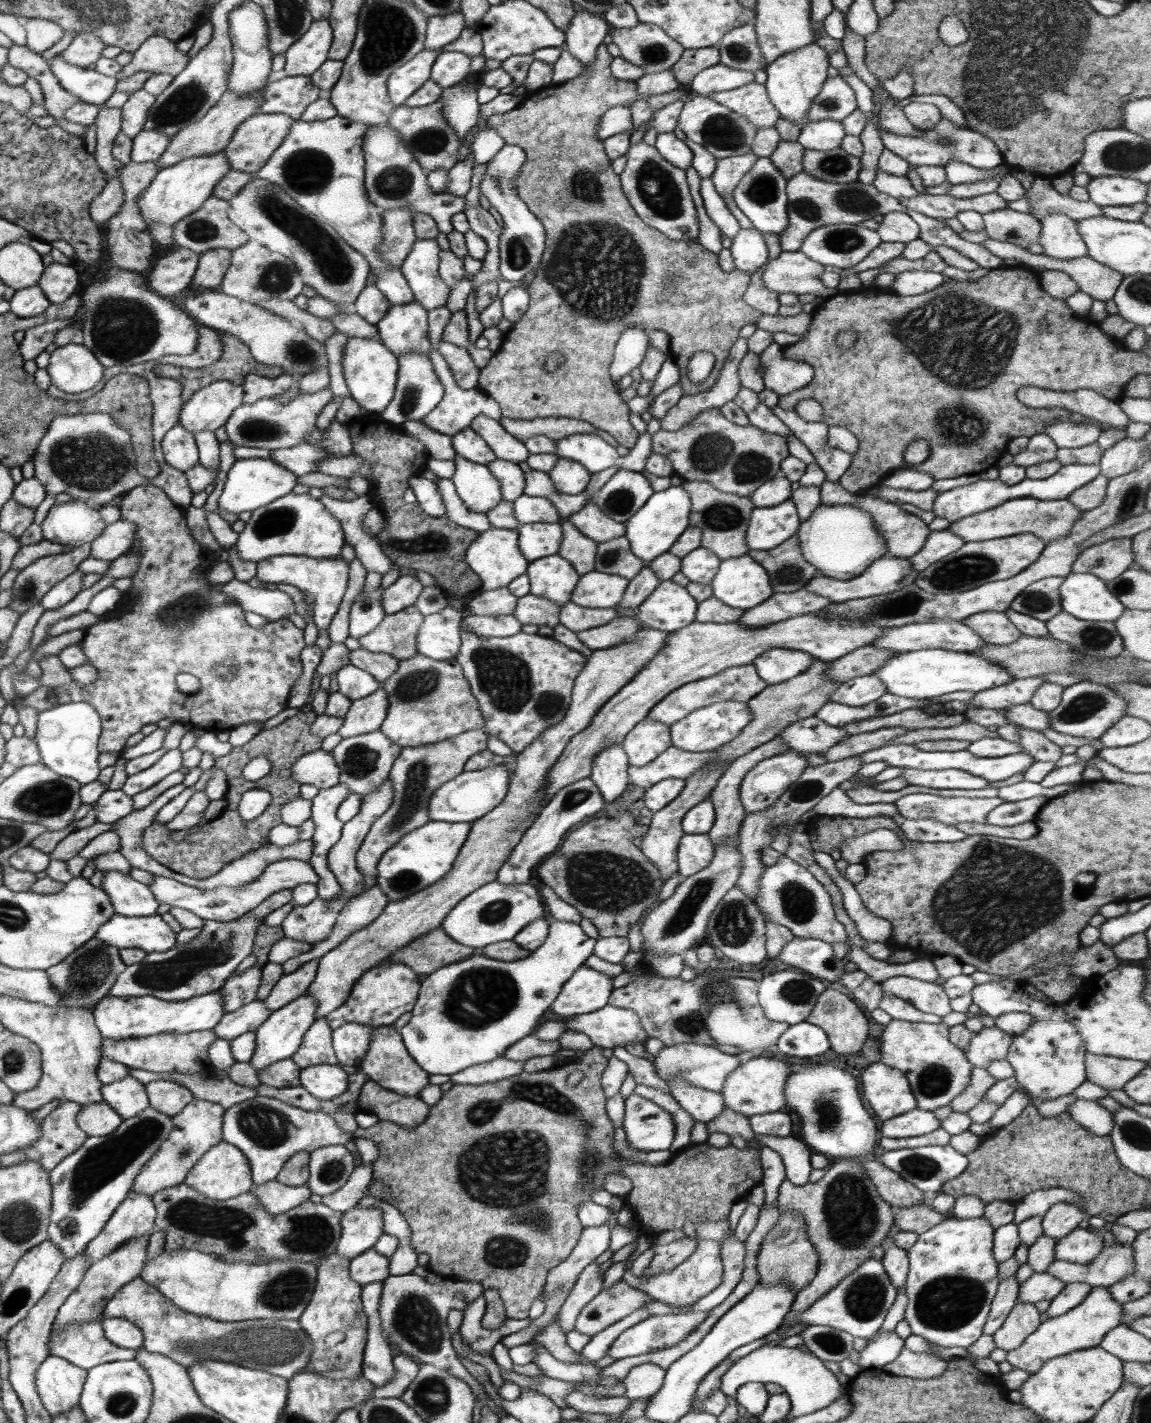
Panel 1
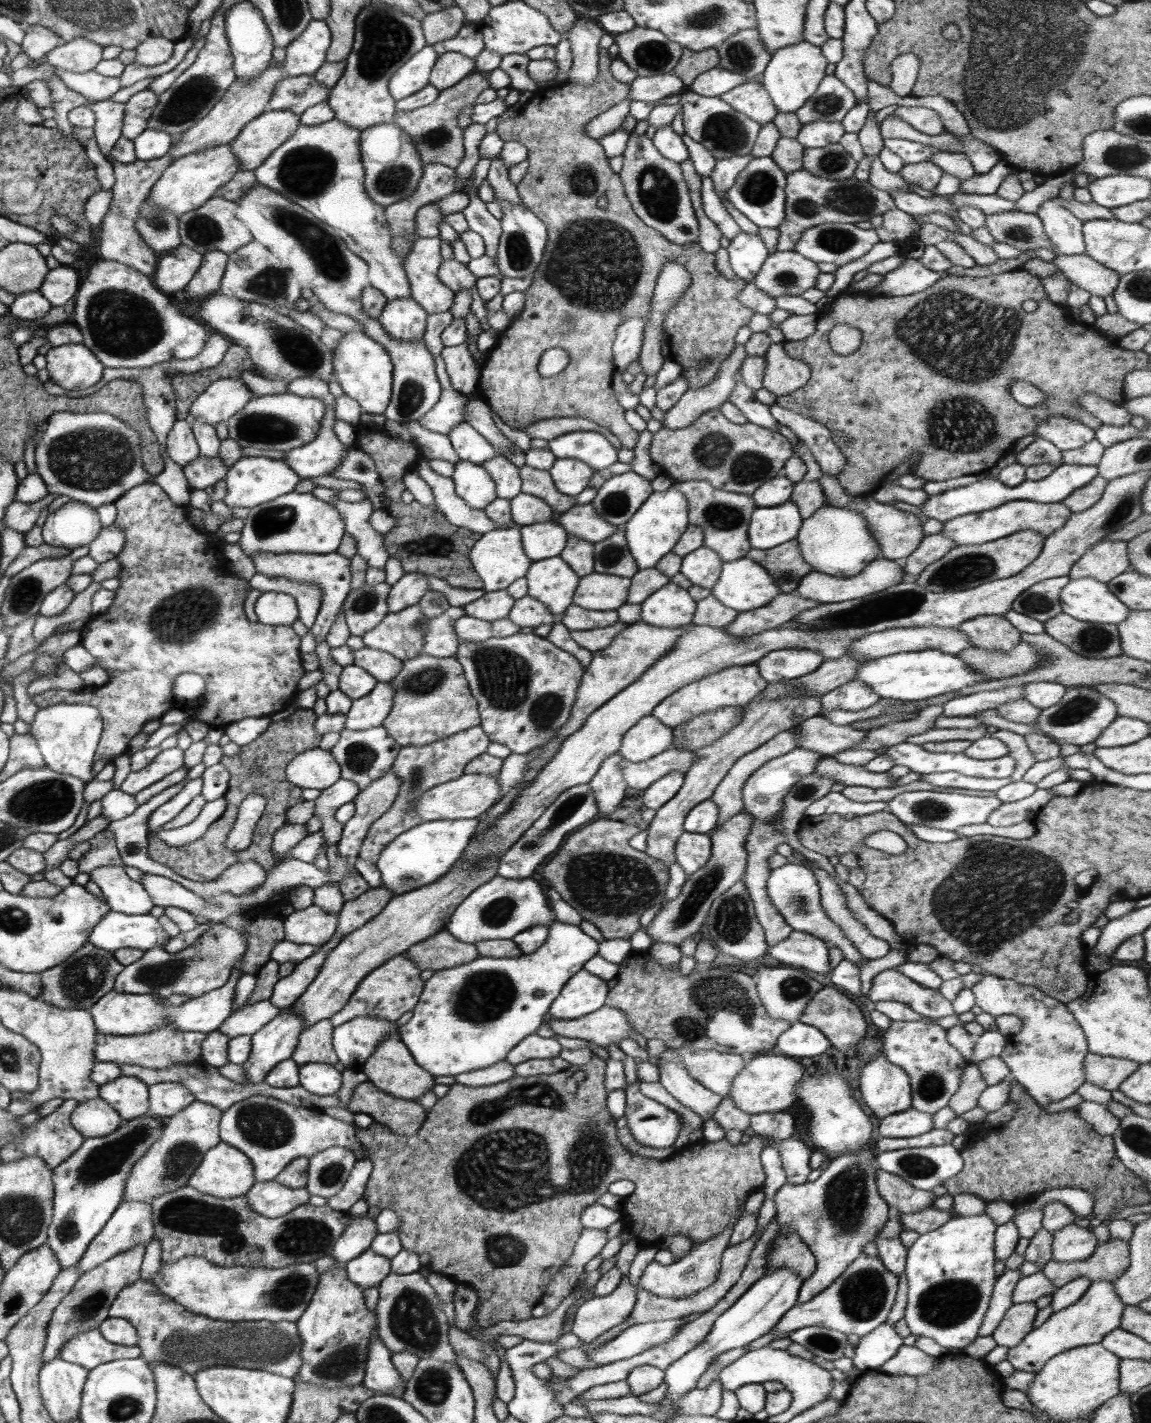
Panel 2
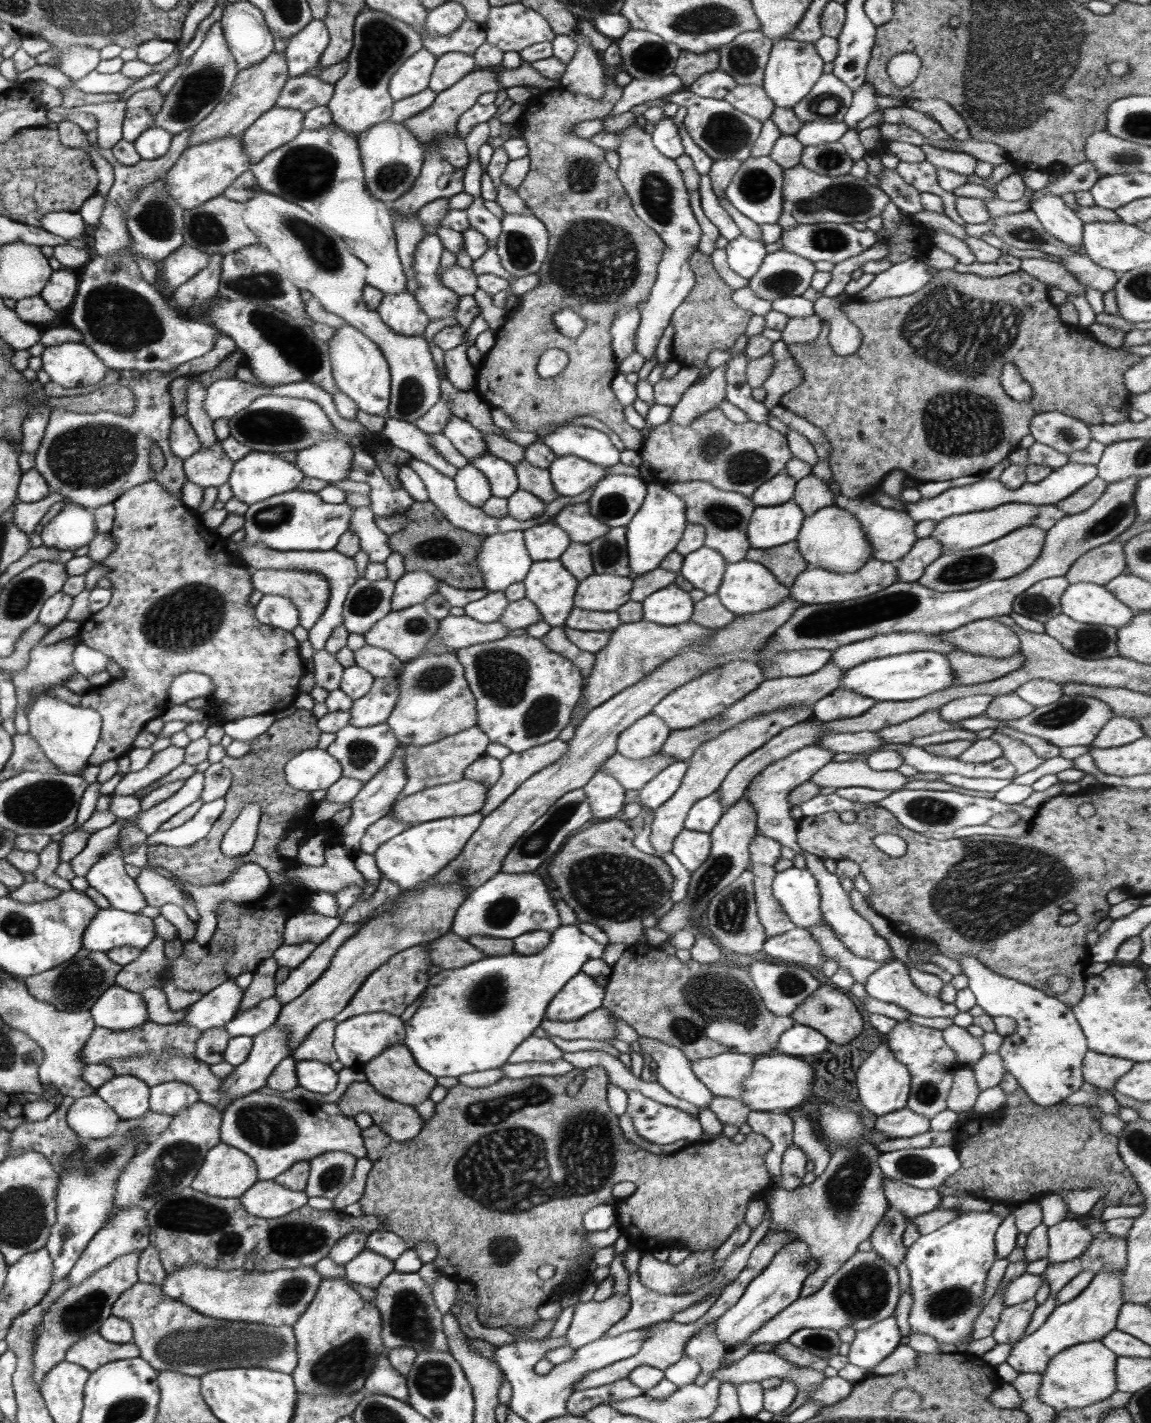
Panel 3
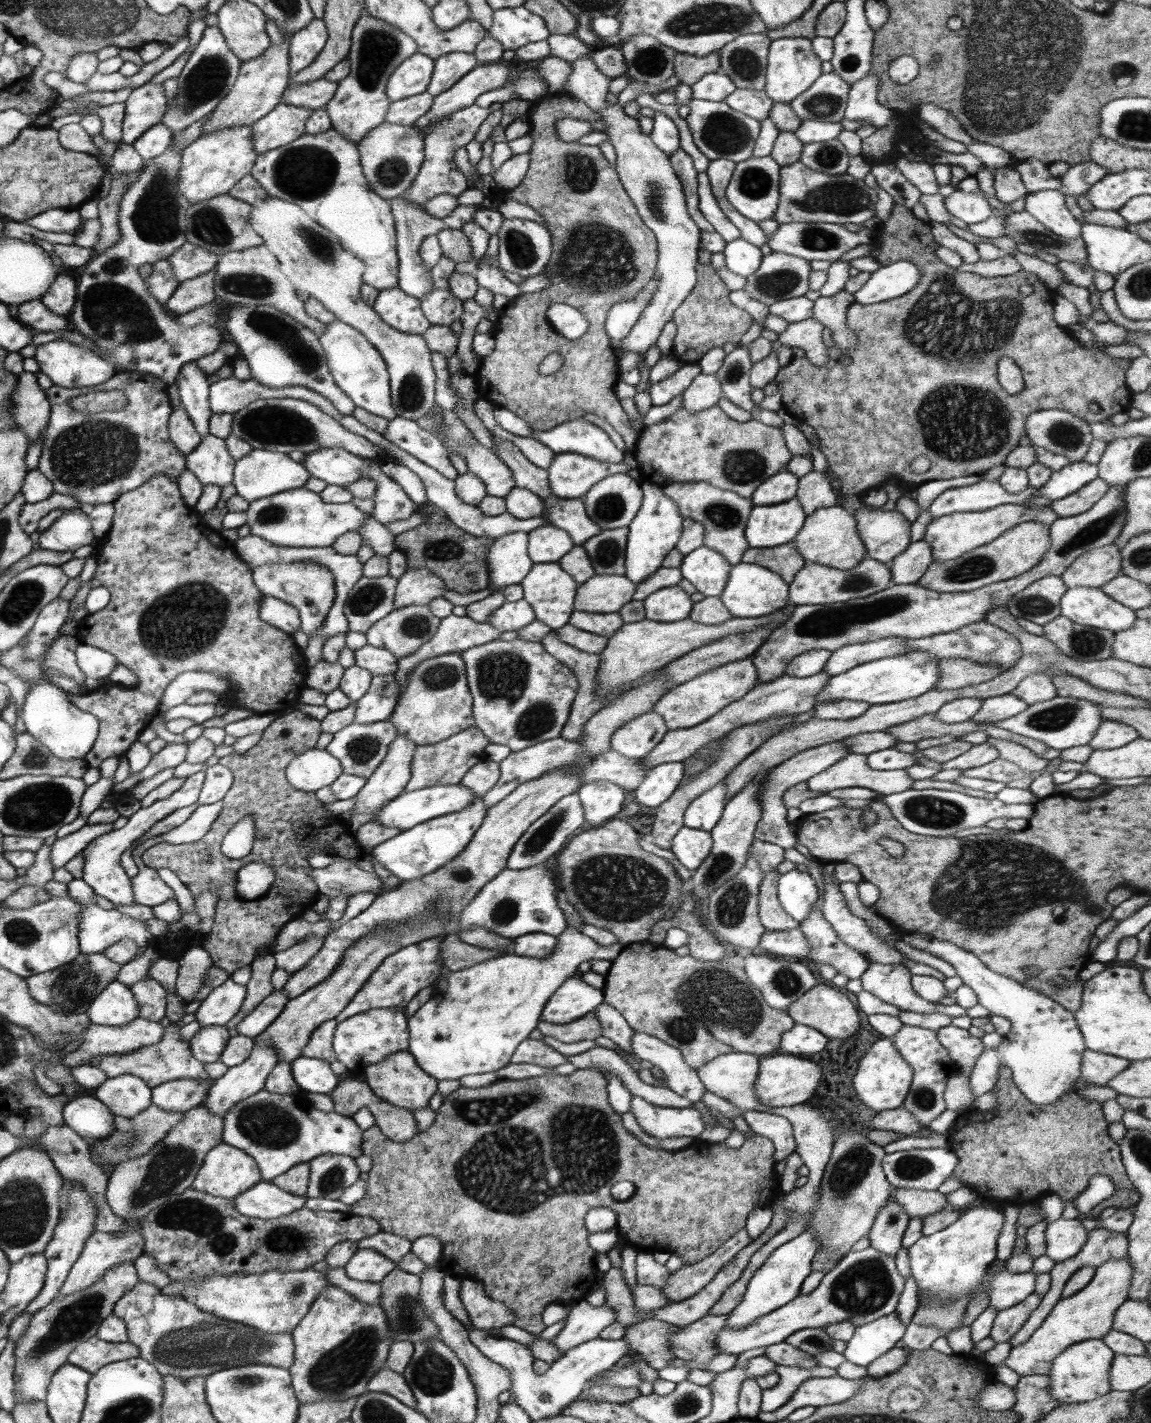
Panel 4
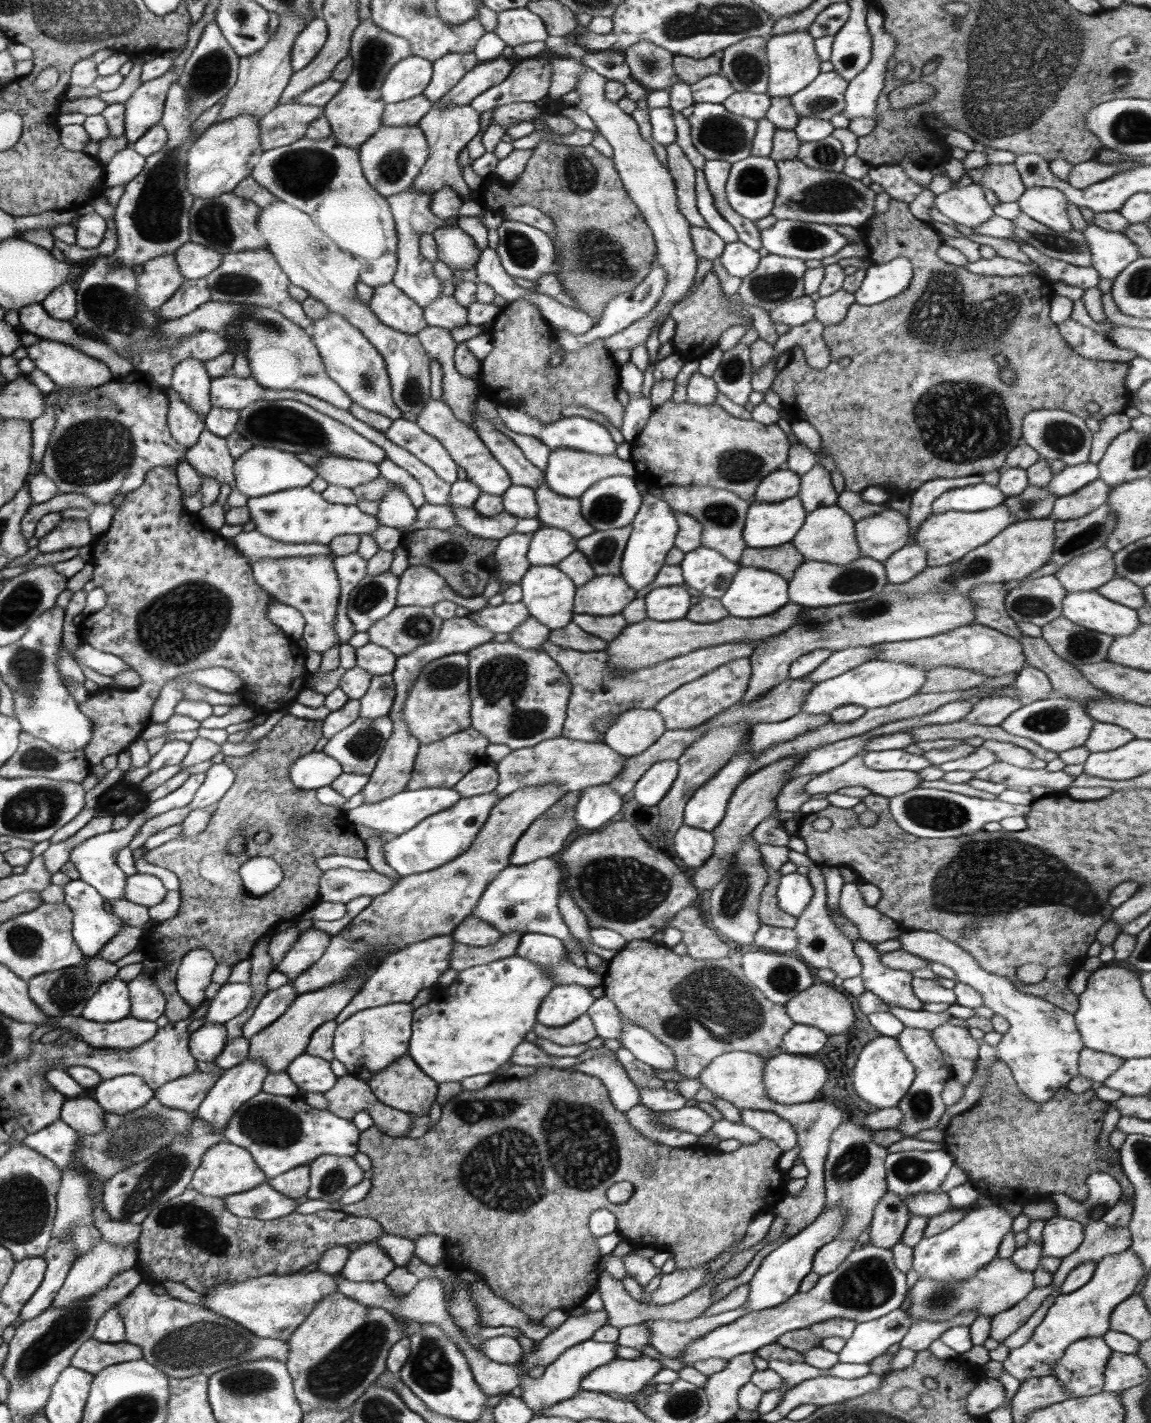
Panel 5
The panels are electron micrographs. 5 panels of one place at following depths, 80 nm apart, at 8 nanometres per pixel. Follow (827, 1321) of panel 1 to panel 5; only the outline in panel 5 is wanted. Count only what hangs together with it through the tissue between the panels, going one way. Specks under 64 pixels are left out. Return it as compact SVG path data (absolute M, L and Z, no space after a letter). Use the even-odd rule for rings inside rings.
M872 1244L855 1248L837 1270L820 1277L815 1288L809 1292L798 1292L776 1308L750 1312L730 1324L712 1330L704 1338L694 1340L677 1359L684 1362L686 1367L692 1367L694 1362L708 1358L724 1358L729 1361L738 1355L755 1353L766 1344L776 1343L782 1334L790 1330L808 1329L815 1322L824 1322L830 1318L850 1319L857 1323L876 1320L900 1309L908 1296L906 1282L907 1274L896 1269L891 1250Z

